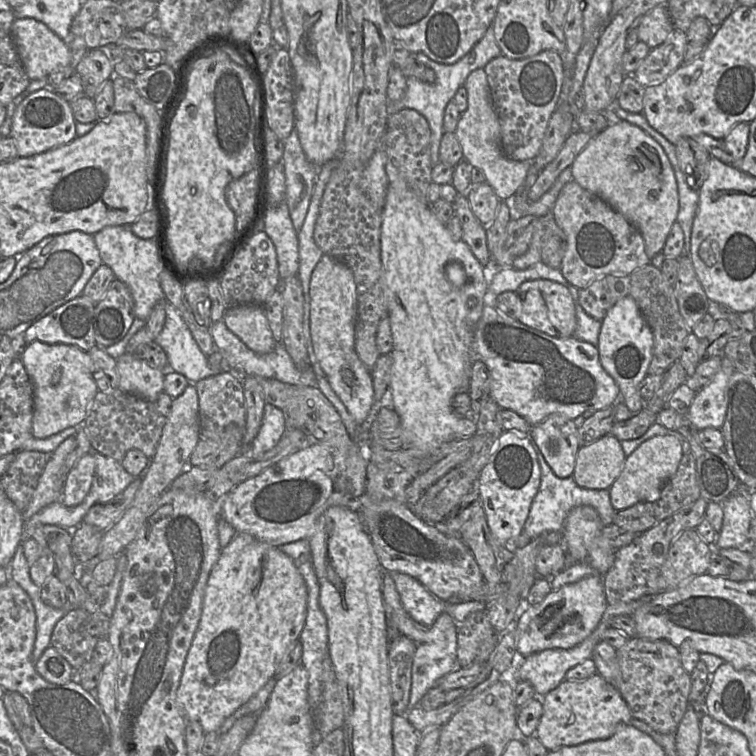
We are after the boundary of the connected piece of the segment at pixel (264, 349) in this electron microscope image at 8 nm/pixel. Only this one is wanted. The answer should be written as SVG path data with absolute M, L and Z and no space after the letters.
M257 304L229 306L222 321L255 353L268 354L277 344L263 306Z

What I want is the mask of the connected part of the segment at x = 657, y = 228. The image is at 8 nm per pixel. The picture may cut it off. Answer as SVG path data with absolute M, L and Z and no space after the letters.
M627 121L611 122L589 141L570 168L576 183L599 196L639 230L650 260L662 252L677 220L679 196L671 162L654 138Z

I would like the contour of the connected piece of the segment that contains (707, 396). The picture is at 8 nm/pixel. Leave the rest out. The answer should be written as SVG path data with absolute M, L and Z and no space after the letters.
M726 357L721 359L721 369L704 388L696 391L695 397L686 414L688 420L698 429L720 429L724 423L728 408L728 383L735 371L734 363Z

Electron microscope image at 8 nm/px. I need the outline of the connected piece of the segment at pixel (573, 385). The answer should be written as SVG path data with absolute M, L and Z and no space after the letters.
M484 306L474 330L473 352L487 367L489 394L500 409L512 410L534 426L553 414L570 420L614 405L620 390L604 370L596 346L574 336L555 338L501 314L494 306Z

